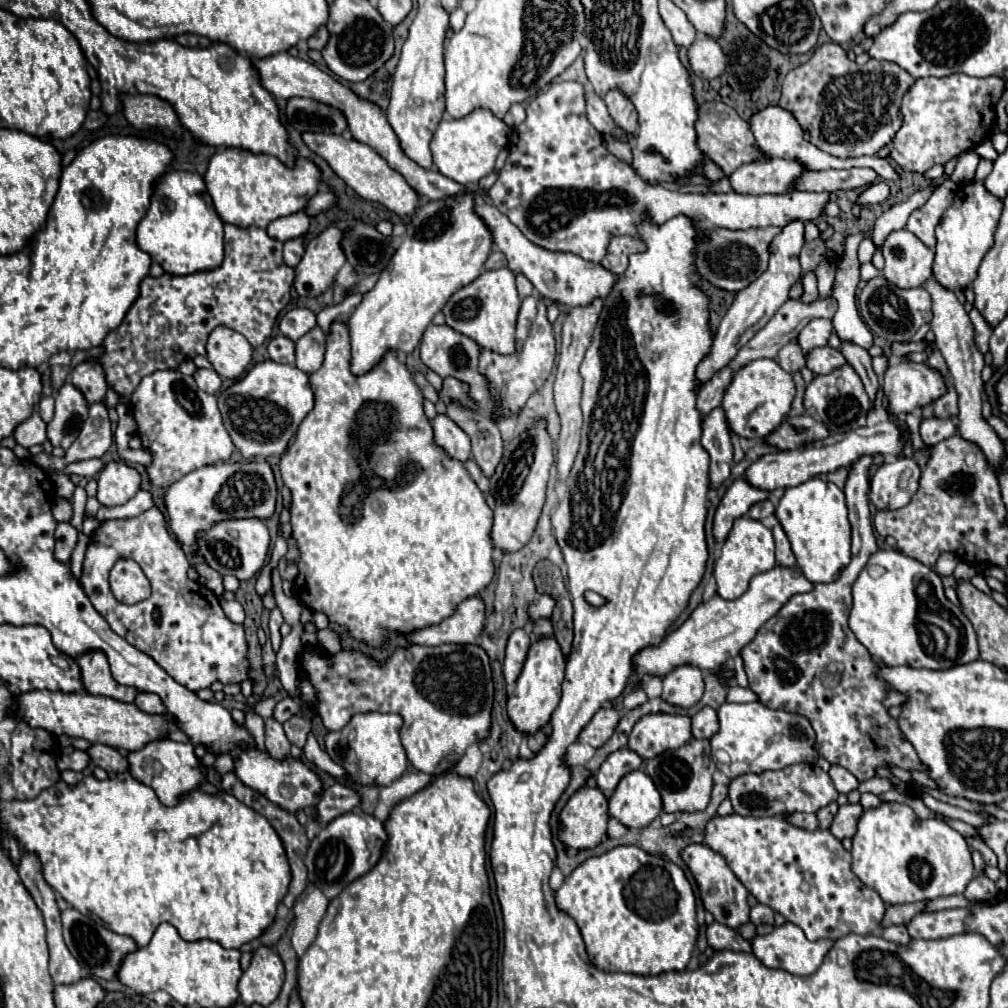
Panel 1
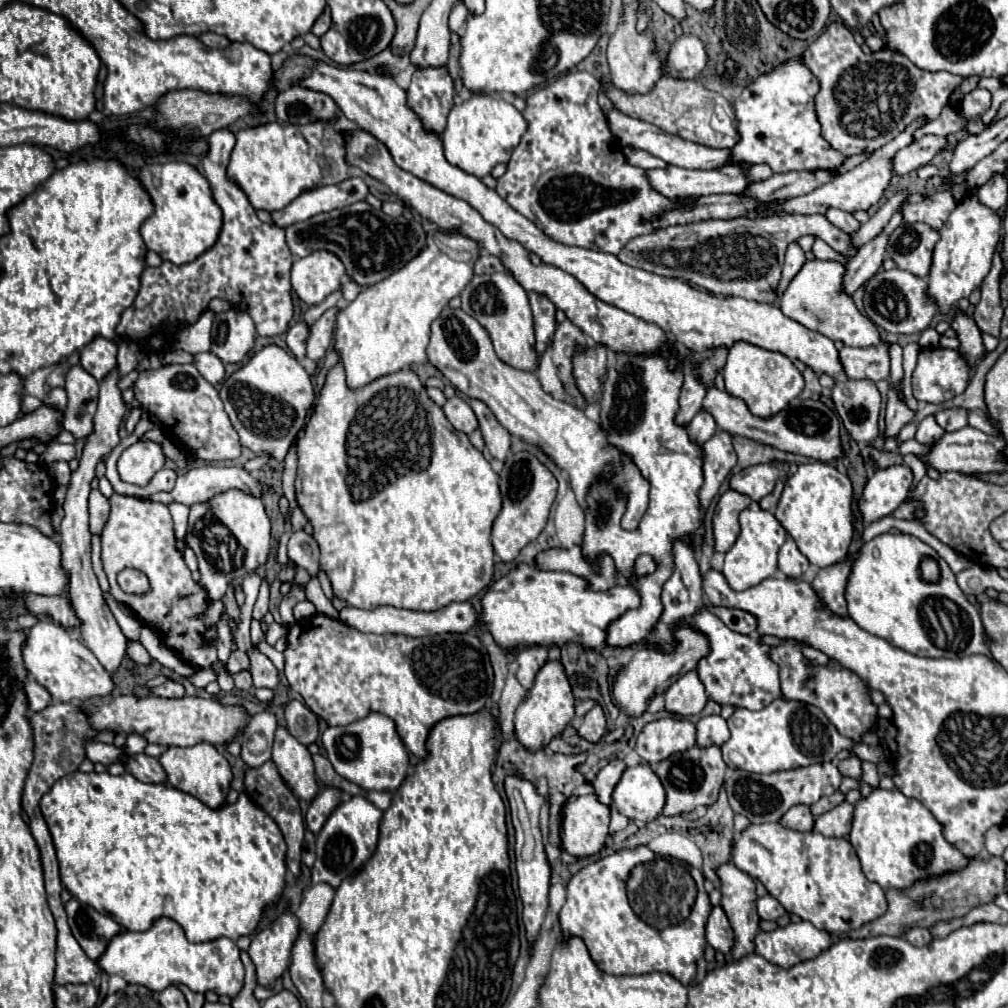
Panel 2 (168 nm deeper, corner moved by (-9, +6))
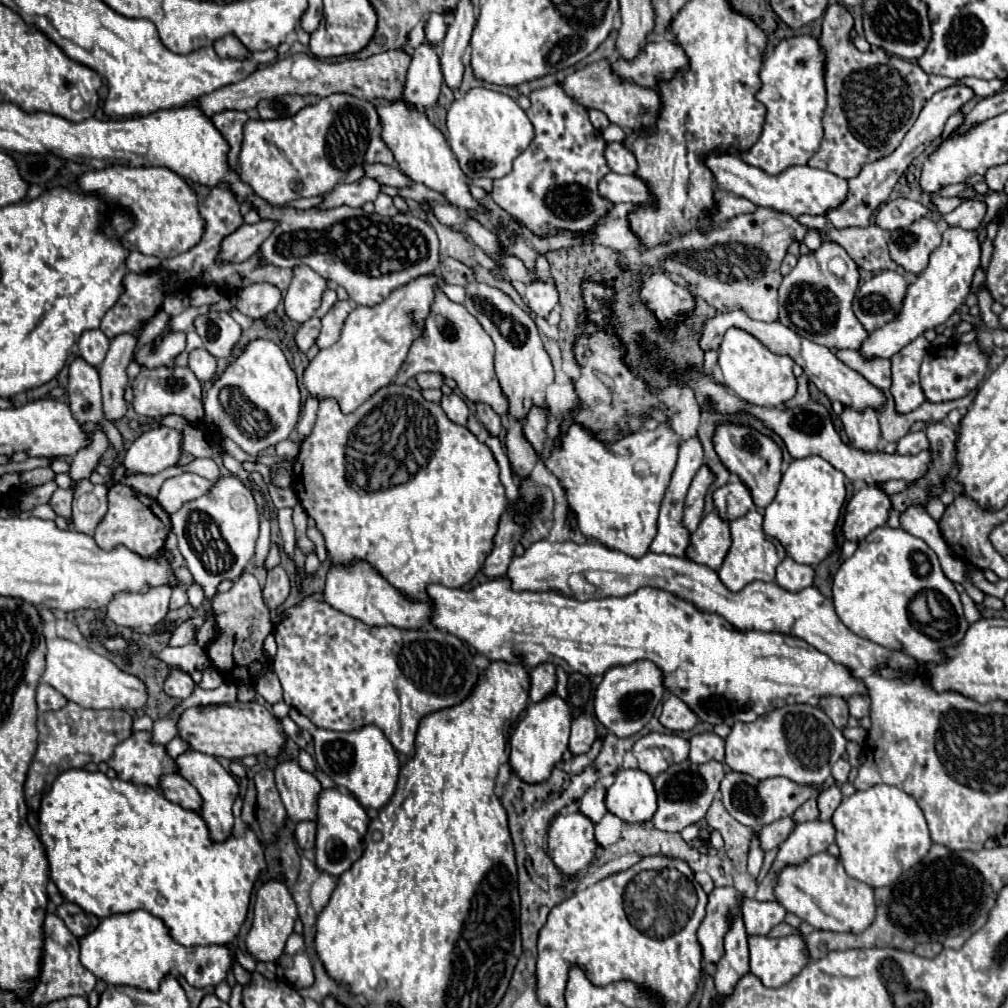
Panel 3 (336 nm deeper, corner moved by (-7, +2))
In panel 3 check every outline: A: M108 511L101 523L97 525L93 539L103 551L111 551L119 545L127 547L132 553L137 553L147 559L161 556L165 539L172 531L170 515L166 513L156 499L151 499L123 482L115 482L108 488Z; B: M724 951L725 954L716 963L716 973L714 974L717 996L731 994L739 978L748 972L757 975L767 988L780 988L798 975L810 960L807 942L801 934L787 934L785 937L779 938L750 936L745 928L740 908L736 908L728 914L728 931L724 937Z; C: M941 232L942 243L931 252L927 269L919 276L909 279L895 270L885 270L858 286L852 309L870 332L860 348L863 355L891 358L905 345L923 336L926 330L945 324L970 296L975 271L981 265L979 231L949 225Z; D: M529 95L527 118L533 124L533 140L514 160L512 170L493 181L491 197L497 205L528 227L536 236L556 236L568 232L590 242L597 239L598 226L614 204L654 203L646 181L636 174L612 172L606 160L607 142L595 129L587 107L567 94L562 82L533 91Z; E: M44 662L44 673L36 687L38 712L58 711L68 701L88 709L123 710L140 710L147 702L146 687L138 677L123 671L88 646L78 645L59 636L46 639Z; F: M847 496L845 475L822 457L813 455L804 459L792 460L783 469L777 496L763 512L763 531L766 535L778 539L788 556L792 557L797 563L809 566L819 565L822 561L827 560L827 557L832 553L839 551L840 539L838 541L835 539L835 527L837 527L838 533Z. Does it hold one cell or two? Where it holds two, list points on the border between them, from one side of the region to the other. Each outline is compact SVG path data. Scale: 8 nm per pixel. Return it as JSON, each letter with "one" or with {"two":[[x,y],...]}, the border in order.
{"A":"one","B":{"two":[[750,936],[747,939],[750,971]]},"C":{"two":[[911,279],[902,299],[901,310],[896,317],[889,323],[870,332]]},"D":{"two":[[612,172],[609,172],[598,183],[598,191],[614,203]]},"E":{"two":[[40,680],[54,688],[67,702]]},"F":"one"}

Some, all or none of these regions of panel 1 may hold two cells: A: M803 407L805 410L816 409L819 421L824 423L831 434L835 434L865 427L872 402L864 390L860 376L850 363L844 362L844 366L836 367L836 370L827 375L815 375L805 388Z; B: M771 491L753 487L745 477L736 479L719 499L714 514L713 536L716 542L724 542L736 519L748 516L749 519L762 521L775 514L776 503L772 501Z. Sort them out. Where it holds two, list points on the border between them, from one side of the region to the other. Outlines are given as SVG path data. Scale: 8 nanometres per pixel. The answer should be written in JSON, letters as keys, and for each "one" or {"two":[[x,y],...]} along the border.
{"A":"one","B":{"two":[[771,500],[759,500],[745,513],[746,515]]}}

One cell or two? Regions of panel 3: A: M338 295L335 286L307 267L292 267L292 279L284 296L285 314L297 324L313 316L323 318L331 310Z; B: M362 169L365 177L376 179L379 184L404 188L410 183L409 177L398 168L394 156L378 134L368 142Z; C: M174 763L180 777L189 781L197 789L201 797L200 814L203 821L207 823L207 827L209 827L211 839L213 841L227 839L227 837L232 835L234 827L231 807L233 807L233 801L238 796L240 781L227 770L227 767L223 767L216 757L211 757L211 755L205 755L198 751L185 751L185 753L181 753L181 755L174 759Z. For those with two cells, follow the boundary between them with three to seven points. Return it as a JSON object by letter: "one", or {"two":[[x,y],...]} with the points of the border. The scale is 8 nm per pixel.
{"A":{"two":[[330,284],[322,293],[320,304],[315,309],[314,315]]},"B":{"two":[[364,164],[381,163],[395,165]]},"C":"one"}

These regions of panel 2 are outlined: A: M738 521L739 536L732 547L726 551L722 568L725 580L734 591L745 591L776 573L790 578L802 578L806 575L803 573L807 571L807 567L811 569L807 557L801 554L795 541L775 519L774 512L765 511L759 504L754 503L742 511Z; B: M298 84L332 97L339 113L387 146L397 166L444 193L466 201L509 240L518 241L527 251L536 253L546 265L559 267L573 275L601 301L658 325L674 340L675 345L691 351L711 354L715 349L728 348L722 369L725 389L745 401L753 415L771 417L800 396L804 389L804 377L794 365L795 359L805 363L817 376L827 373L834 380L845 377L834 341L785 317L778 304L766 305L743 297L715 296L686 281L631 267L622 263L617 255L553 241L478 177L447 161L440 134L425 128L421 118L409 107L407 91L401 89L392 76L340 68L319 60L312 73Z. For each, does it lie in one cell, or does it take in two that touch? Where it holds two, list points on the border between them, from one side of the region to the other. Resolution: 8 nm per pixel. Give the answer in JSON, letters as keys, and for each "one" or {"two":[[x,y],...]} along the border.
{"A":{"two":[[788,536],[780,546],[777,554],[778,572]]},"B":{"two":[[727,347],[737,340],[745,340],[768,350],[780,352],[792,360]]}}

